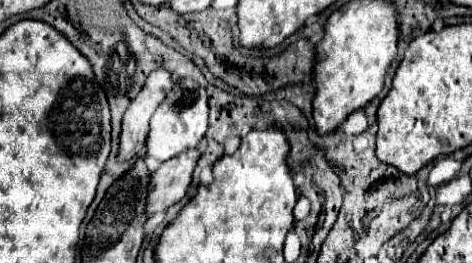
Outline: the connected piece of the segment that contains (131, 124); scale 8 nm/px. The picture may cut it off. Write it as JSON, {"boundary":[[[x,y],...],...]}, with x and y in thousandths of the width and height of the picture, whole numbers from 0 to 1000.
{"boundary":[[[333,255],[299,331],[294,361],[278,384],[273,414],[261,445],[261,498],[256,498],[256,559],[252,605],[269,612],[286,589],[303,582],[307,529],[316,506],[316,460],[337,392],[362,346],[367,308],[362,278],[350,255]]]}

